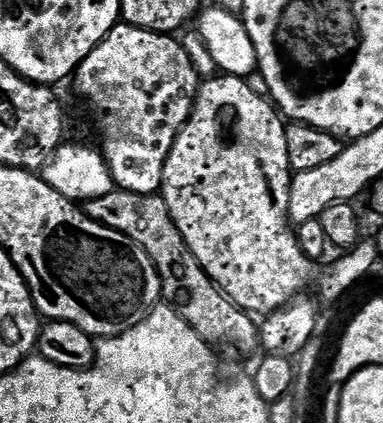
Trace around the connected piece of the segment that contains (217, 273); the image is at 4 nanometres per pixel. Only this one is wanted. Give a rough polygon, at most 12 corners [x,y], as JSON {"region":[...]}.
{"region":[[201,82],[162,197],[198,265],[267,317],[314,263],[285,120]]}

